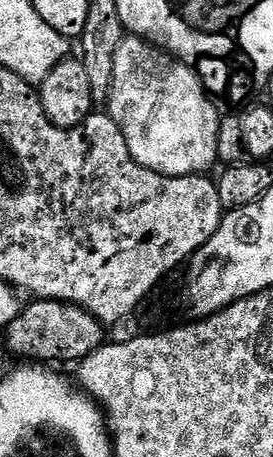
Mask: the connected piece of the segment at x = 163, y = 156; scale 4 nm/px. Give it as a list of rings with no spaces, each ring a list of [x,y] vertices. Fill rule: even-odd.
[[[140,37],[122,38],[115,49],[107,114],[113,118],[115,125],[119,125],[133,160],[160,175],[199,175],[208,172],[208,167],[218,162],[217,138],[221,132],[222,116],[217,115],[216,105],[205,96],[205,87],[193,71],[196,70],[190,64],[182,63]]]

